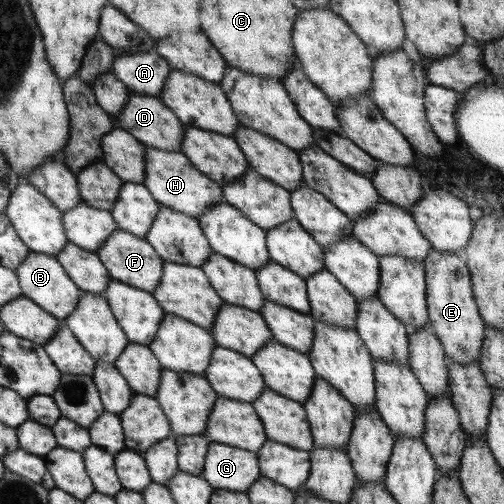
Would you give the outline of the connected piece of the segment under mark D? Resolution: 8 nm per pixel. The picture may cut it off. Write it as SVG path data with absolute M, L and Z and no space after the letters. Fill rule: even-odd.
M130 93L123 111L113 121L114 128L128 132L142 145L149 148L156 148L165 152L179 152L182 147L184 126L180 124L179 120L173 115L173 112L164 107L158 97Z

